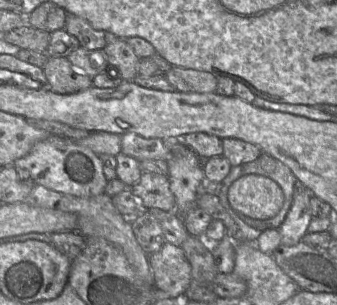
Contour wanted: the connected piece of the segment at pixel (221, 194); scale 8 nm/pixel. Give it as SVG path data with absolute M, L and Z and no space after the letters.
M262 152L254 161L232 166L228 175L219 183L213 185L211 191L218 196L223 207L230 207L232 209L228 200L229 187L238 178L249 174L262 175L278 183L284 193L284 203L279 213L270 219L252 219L241 213L238 216L246 224L260 231L278 229L289 212L300 187L291 169L280 160Z

